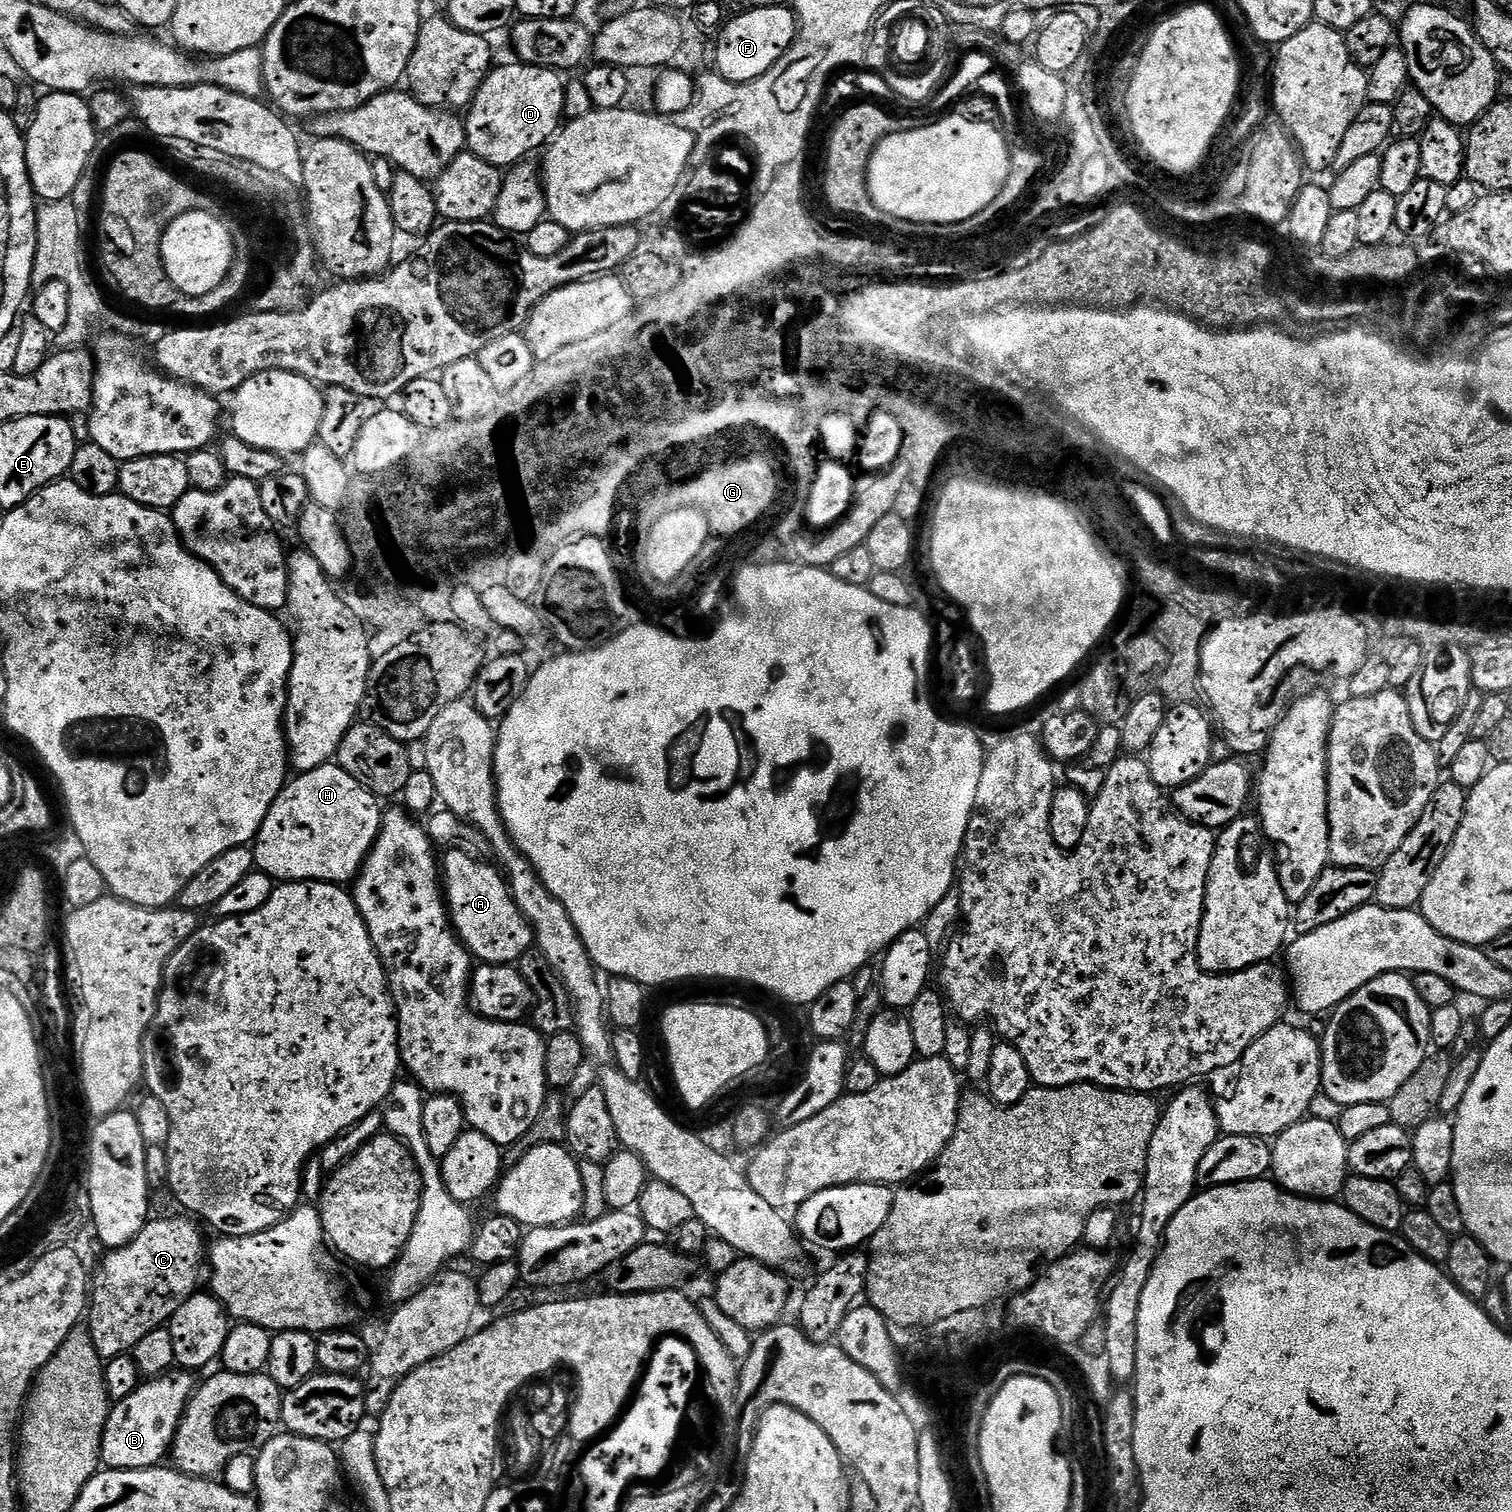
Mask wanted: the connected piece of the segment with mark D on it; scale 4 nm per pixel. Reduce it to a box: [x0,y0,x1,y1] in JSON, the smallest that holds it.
[464,63,565,170]

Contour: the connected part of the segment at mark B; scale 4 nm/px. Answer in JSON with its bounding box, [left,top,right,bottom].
[100,1370,198,1468]

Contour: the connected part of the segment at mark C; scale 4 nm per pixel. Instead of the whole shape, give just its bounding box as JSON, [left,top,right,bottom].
[86,1215,206,1361]

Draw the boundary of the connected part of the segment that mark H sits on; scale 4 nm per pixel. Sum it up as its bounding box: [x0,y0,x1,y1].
[254,762,380,886]

